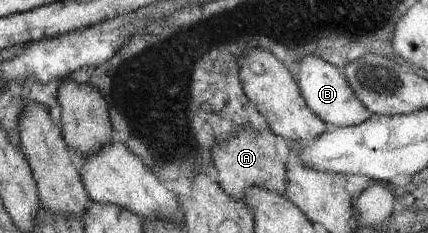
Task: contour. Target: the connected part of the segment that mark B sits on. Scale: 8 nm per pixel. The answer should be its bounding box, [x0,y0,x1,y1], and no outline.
[294,57,368,128]

